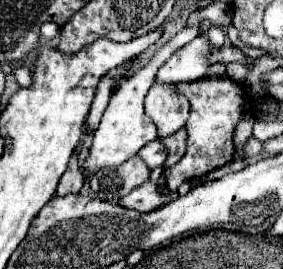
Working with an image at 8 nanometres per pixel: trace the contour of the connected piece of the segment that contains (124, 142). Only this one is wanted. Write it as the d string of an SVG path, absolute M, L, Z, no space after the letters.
M200 22L192 24L192 26L186 26L184 30L180 30L176 36L172 36L168 42L164 42L156 52L154 56L150 58L150 62L140 68L138 72L134 72L130 78L126 78L110 96L110 104L102 116L102 122L98 126L98 130L94 132L94 144L88 152L88 160L86 160L86 172L88 174L94 174L98 168L102 166L118 166L122 162L126 162L128 158L132 158L142 146L146 146L148 142L152 140L158 140L158 128L154 122L150 122L150 116L146 116L144 112L144 98L146 98L146 92L150 88L150 84L154 82L156 78L156 72L158 68L178 50L182 48L186 42L190 42L190 38L194 38L198 34L198 26Z

